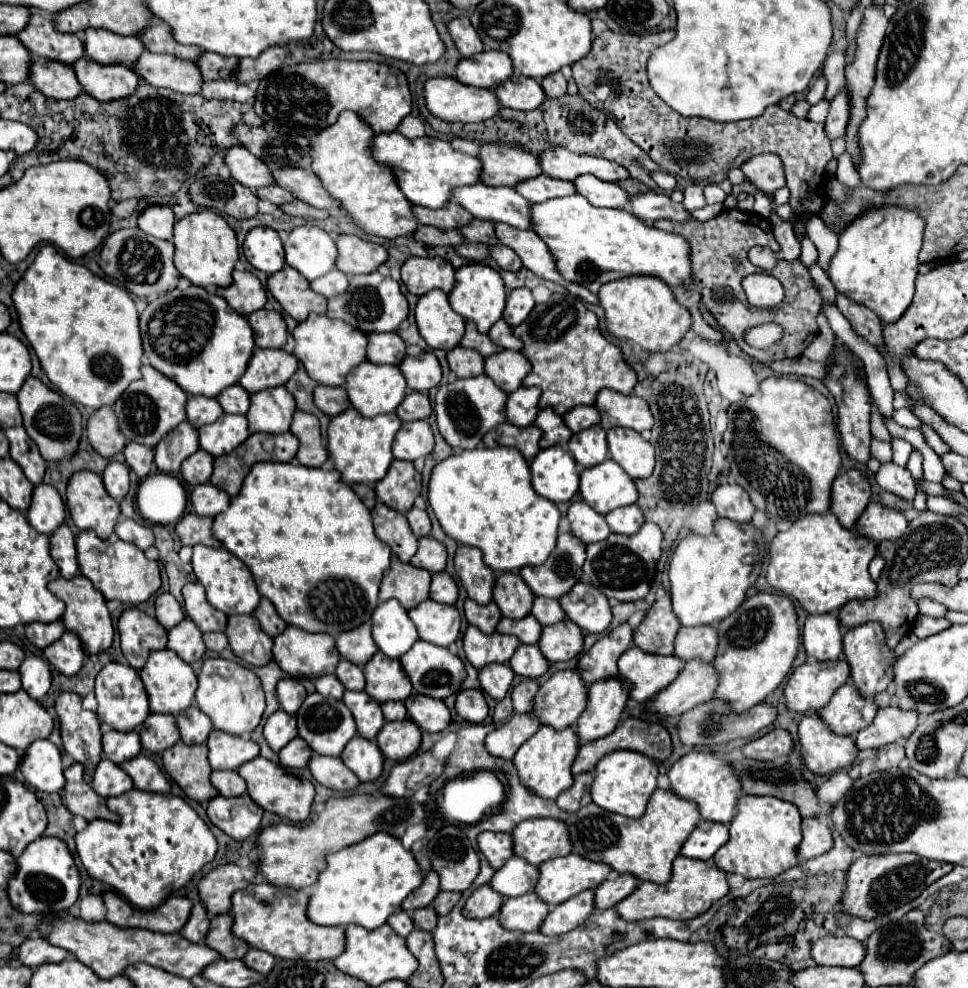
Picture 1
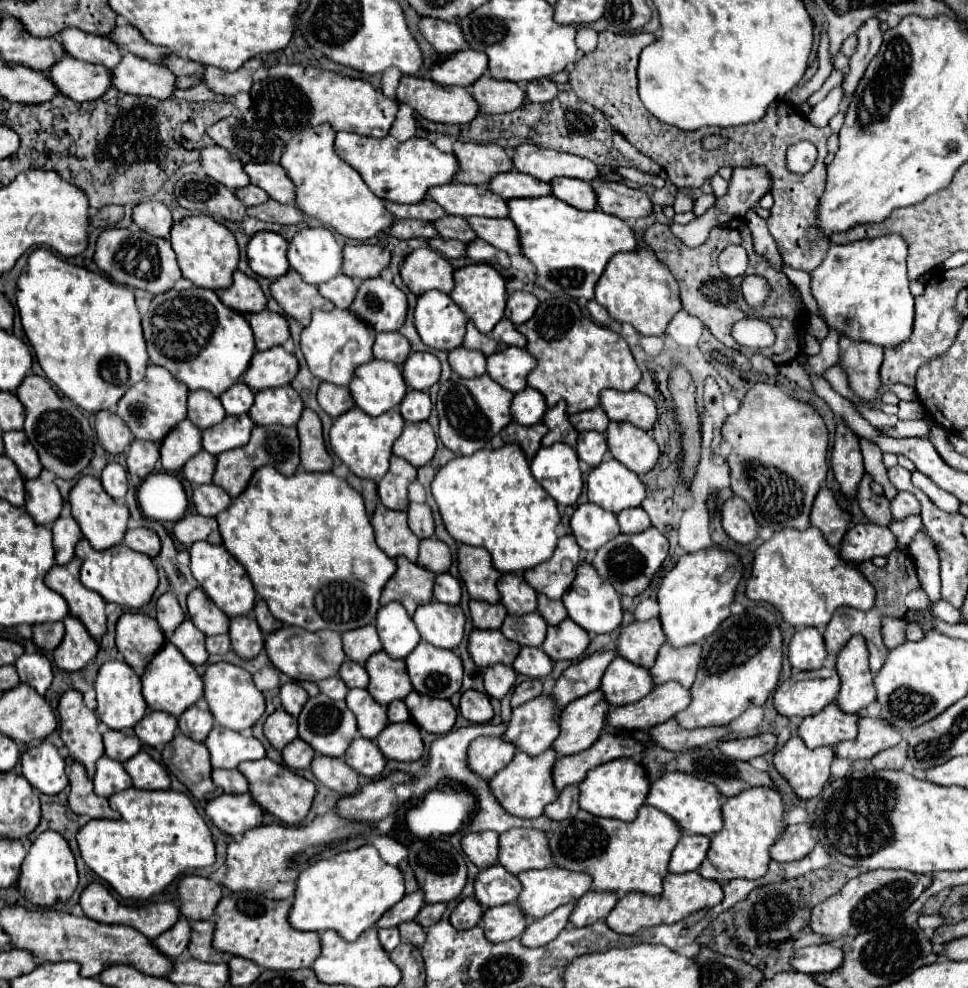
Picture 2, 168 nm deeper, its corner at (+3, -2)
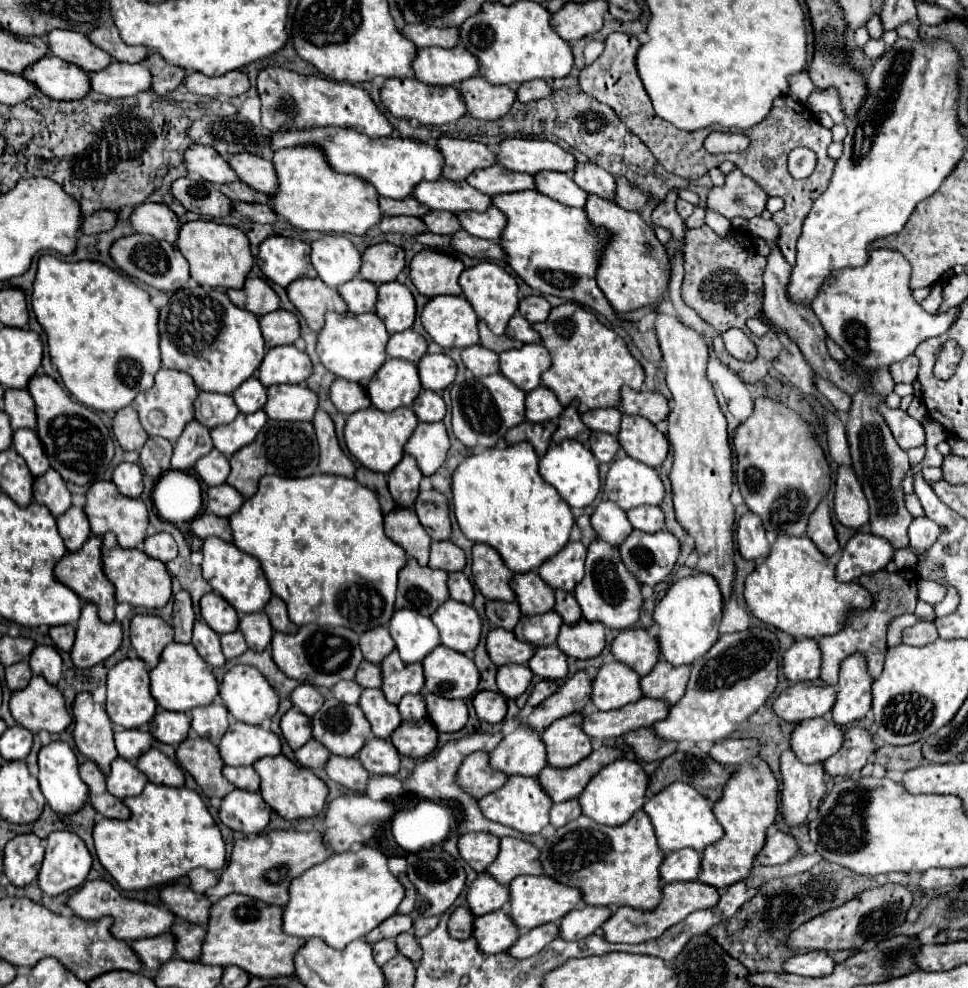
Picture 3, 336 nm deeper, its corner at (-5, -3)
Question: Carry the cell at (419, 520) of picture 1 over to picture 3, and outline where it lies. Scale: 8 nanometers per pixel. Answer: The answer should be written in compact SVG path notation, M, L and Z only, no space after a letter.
M432 488L426 492L420 492L414 504L414 512L420 518L420 524L430 534L432 540L448 540L452 534L450 526L450 504L448 498Z

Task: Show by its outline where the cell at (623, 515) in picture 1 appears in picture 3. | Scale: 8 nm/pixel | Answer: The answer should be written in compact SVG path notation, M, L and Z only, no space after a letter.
M638 506L628 512L628 520L634 528L644 532L664 530L664 512L660 506Z

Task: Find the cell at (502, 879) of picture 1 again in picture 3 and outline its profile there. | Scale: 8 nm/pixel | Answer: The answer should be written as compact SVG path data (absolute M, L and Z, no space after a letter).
M480 874L468 888L466 904L474 916L482 916L504 908L508 902L508 888L498 884L490 874Z

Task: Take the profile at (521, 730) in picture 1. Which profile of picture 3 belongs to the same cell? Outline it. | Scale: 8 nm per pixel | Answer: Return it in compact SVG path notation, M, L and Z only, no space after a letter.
M474 752L460 764L456 780L466 794L480 800L482 796L498 790L506 782L506 776L490 768L486 752Z

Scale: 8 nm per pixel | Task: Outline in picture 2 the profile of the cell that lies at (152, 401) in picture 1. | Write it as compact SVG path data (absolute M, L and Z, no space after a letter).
M148 365L146 377L130 387L130 391L118 401L116 415L128 425L134 439L162 441L182 419L186 419L186 397L188 387L174 379L166 369Z

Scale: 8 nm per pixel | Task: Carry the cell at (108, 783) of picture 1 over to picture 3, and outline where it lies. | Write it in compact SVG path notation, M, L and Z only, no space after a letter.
M120 756L112 762L112 772L106 780L108 792L122 800L128 796L138 796L142 792L142 788L146 786L146 782L148 782L146 774L140 772L132 762L128 762Z

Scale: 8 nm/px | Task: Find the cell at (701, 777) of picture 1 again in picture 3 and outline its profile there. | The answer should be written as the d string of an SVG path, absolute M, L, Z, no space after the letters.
M676 782L676 784L666 786L662 792L648 798L642 810L646 810L646 814L654 826L658 846L664 854L670 854L670 852L676 852L682 848L704 850L706 846L710 846L722 838L722 828L714 820L710 802L702 794L698 794L690 784Z

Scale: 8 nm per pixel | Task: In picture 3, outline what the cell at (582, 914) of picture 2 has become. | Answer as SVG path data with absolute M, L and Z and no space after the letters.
M582 906L574 912L568 912L560 922L560 938L562 940L582 940L590 934L594 934L606 920L610 918L610 908L594 908L594 906Z

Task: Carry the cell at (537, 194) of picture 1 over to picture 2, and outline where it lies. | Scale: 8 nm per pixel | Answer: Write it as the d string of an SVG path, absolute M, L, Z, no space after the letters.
M520 171L496 175L490 181L490 189L504 199L526 199L526 197L552 195L550 183L542 183L526 173L520 173Z

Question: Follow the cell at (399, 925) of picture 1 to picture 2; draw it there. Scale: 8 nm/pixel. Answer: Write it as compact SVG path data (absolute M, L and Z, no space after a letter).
M388 927L388 929L378 929L378 939L382 941L382 947L386 951L392 951L400 945L400 935L398 935L398 927Z

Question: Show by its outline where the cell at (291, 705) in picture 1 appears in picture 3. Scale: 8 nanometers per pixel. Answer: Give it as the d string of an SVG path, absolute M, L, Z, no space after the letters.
M300 684L298 688L294 688L294 692L292 692L292 702L294 702L294 706L300 710L300 712L304 712L306 716L314 716L314 712L318 712L318 708L322 708L322 704L324 704L324 696L318 692L318 688L316 686L312 686L312 684Z

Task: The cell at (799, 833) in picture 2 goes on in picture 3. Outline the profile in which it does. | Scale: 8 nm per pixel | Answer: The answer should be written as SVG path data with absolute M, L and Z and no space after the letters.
M770 830L766 836L766 844L762 846L762 850L756 856L756 864L764 864L764 866L772 866L772 864L784 864L788 862L794 854L798 852L796 840L780 830Z

